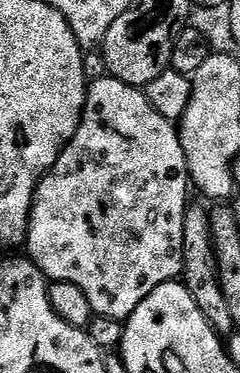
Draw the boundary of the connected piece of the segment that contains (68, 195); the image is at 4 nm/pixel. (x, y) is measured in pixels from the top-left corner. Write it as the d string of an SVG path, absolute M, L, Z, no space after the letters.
M106 75L92 82L85 95L85 109L81 113L81 126L71 138L68 145L61 150L59 159L53 164L52 169L42 177L37 185L37 194L33 197L33 209L29 213L29 236L27 238L27 256L40 267L42 273L50 282L62 281L75 283L87 295L94 314L99 317L110 317L116 321L124 322L159 287L168 281L180 278L183 267L183 219L185 210L191 204L191 182L187 171L187 159L183 155L183 143L178 126L172 121L163 119L155 107L145 97L138 86L123 83L117 77Z

